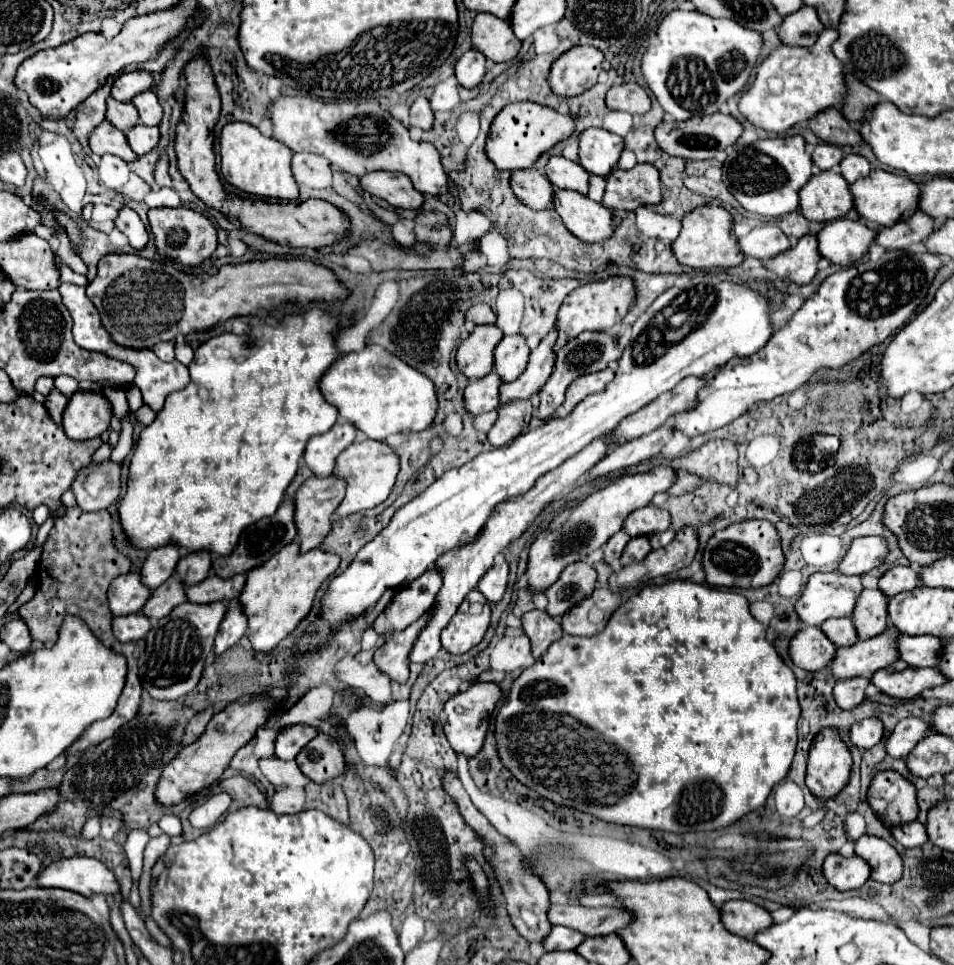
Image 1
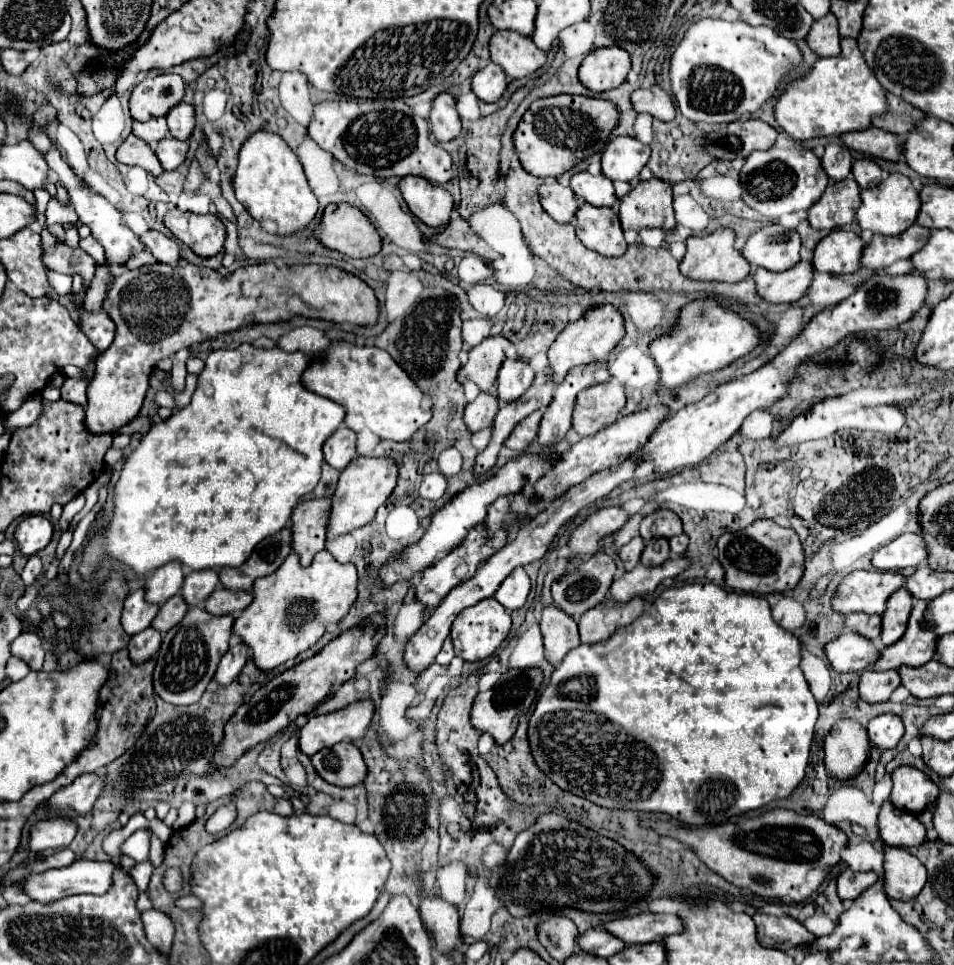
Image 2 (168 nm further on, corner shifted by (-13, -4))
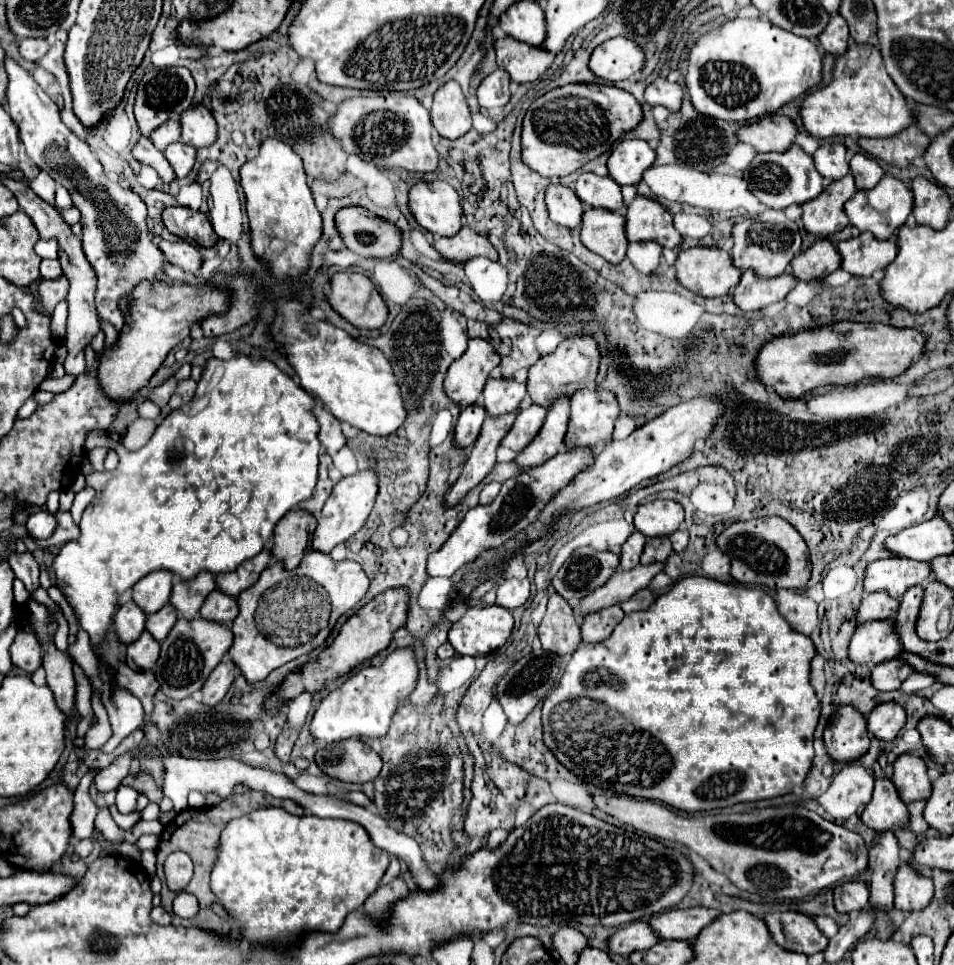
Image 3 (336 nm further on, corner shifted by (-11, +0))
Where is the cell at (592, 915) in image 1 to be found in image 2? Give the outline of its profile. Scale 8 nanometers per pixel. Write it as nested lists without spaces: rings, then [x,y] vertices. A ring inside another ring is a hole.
[[[640,913],[634,917],[614,919],[602,927],[606,927],[616,937],[622,937],[628,945],[662,941],[662,937],[666,935],[684,931],[682,919],[678,915],[656,915],[656,913]]]

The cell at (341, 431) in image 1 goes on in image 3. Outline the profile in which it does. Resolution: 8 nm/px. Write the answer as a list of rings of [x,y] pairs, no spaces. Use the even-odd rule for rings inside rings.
[[[322,405],[314,409],[314,415],[320,423],[320,443],[326,447],[328,455],[336,455],[346,445],[346,437],[342,435],[342,423],[332,417],[332,413],[326,411]]]

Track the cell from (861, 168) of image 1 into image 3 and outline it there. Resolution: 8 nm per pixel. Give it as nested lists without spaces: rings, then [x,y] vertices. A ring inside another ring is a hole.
[[[856,153],[850,159],[850,173],[854,175],[858,189],[872,189],[884,175],[882,167],[864,153]]]

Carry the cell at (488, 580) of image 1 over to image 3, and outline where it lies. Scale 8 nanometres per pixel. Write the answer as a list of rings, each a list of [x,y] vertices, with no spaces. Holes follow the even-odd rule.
[[[508,577],[508,579],[500,581],[500,585],[498,585],[496,603],[506,609],[516,609],[516,607],[524,605],[528,597],[530,597],[530,581]]]

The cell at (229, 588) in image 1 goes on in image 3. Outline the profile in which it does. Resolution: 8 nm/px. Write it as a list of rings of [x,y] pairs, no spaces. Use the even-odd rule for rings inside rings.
[[[214,589],[206,597],[206,601],[204,601],[202,609],[200,609],[200,615],[204,619],[230,625],[238,615],[238,601],[234,597],[228,597],[228,593],[224,593],[220,589]]]

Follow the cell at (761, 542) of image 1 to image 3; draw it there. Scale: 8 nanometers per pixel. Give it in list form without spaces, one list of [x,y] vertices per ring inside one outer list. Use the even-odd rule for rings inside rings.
[[[780,517],[732,523],[718,535],[716,545],[730,559],[730,575],[738,583],[766,589],[802,589],[810,579],[808,547],[802,535]]]

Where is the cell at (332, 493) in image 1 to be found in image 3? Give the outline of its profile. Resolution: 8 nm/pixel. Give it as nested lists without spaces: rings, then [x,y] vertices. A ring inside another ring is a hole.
[[[304,509],[288,511],[274,529],[272,555],[284,561],[286,569],[294,569],[302,563],[302,557],[310,549],[312,535],[316,531],[316,517]]]

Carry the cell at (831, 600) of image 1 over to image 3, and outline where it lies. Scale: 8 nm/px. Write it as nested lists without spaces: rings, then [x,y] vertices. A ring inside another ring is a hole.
[[[890,557],[872,561],[864,571],[864,591],[886,591],[890,597],[900,599],[908,587],[924,583],[932,575],[930,563]]]

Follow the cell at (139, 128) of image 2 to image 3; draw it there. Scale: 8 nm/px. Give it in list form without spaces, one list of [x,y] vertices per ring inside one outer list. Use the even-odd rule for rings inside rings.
[[[178,119],[166,121],[164,125],[160,125],[160,129],[154,129],[154,131],[152,131],[150,141],[152,141],[152,143],[156,145],[156,149],[160,149],[160,151],[164,151],[170,143],[180,141],[180,121],[178,121]]]

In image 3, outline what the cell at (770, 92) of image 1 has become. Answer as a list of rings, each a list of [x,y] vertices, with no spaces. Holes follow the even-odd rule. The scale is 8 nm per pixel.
[[[850,45],[844,55],[836,57],[832,81],[806,95],[798,113],[804,129],[820,139],[834,135],[850,135],[852,139],[890,137],[914,123],[904,95],[888,77],[880,51],[874,45]]]

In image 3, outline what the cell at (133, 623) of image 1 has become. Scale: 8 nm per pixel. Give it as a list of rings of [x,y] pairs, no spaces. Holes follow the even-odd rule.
[[[144,631],[136,643],[128,645],[126,663],[134,671],[146,671],[152,669],[152,665],[158,659],[158,653],[160,653],[160,643],[154,637],[150,637],[148,631]]]

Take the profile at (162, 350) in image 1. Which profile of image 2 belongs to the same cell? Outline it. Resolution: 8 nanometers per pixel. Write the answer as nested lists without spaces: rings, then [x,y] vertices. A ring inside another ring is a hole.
[[[174,359],[174,367],[172,367],[172,373],[170,373],[172,377],[170,377],[170,385],[172,385],[172,389],[178,393],[178,391],[182,391],[184,389],[184,379],[186,379],[186,367],[184,367],[184,363],[182,361],[178,361],[178,359]]]

